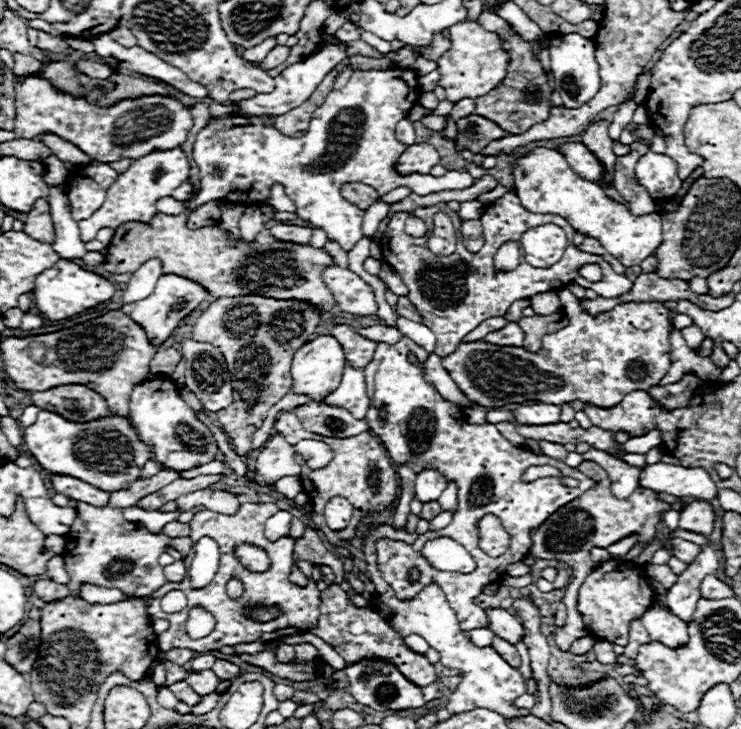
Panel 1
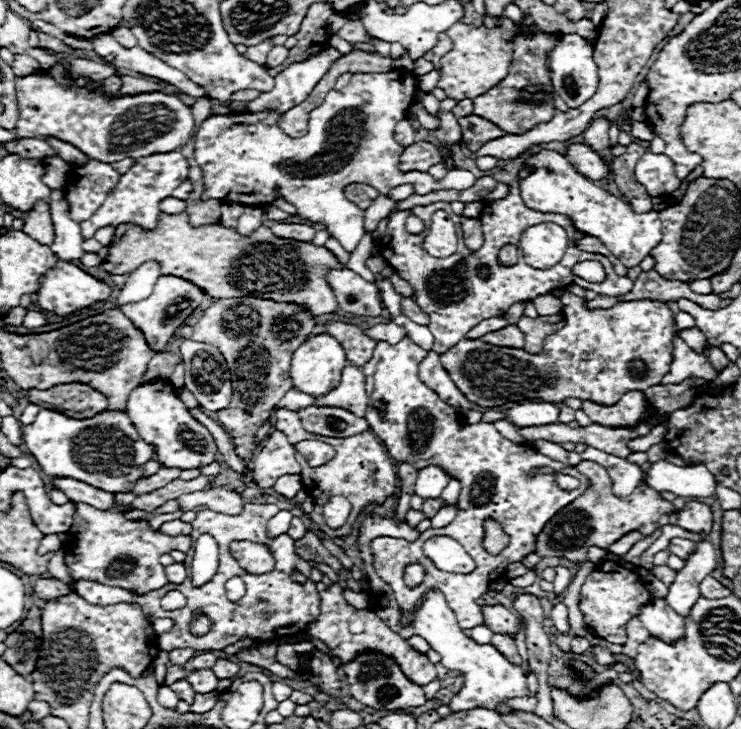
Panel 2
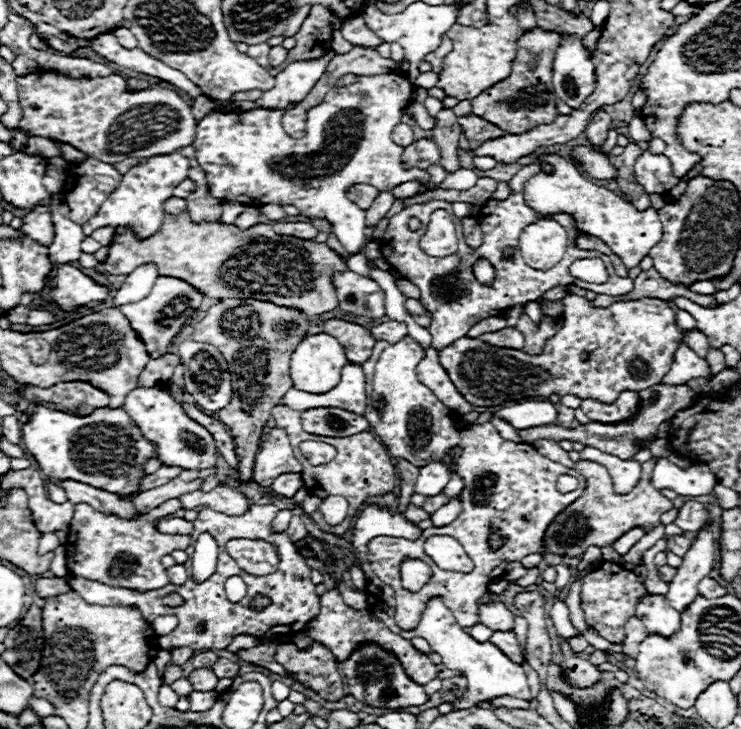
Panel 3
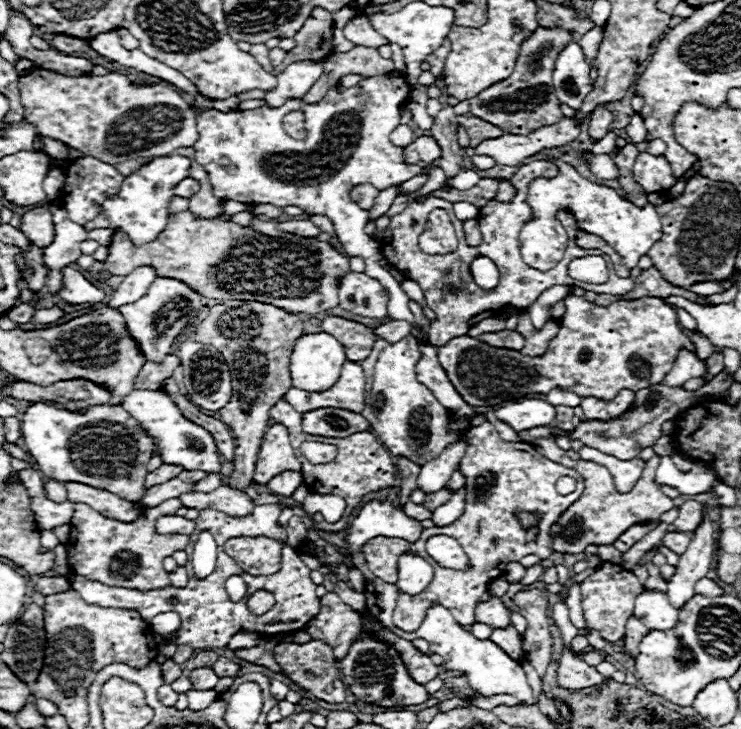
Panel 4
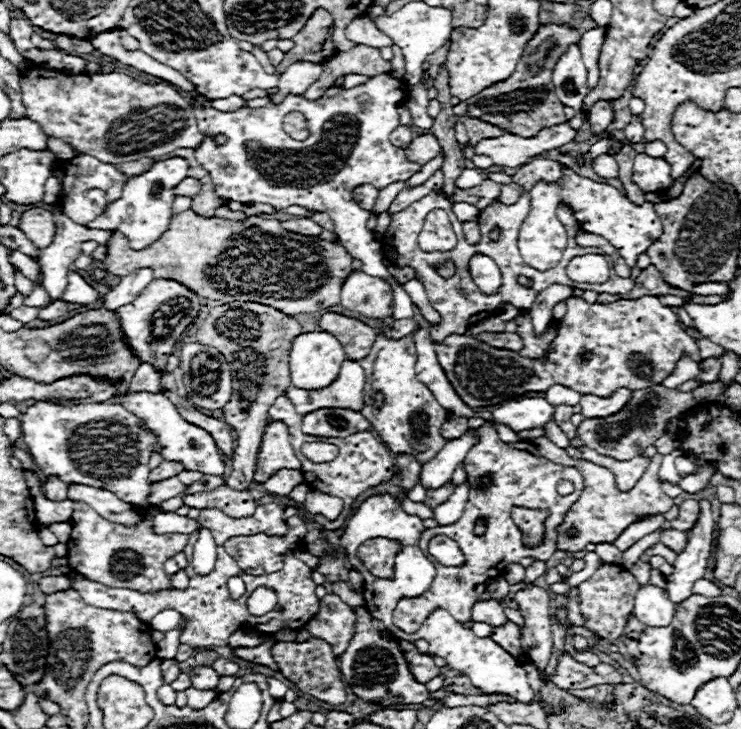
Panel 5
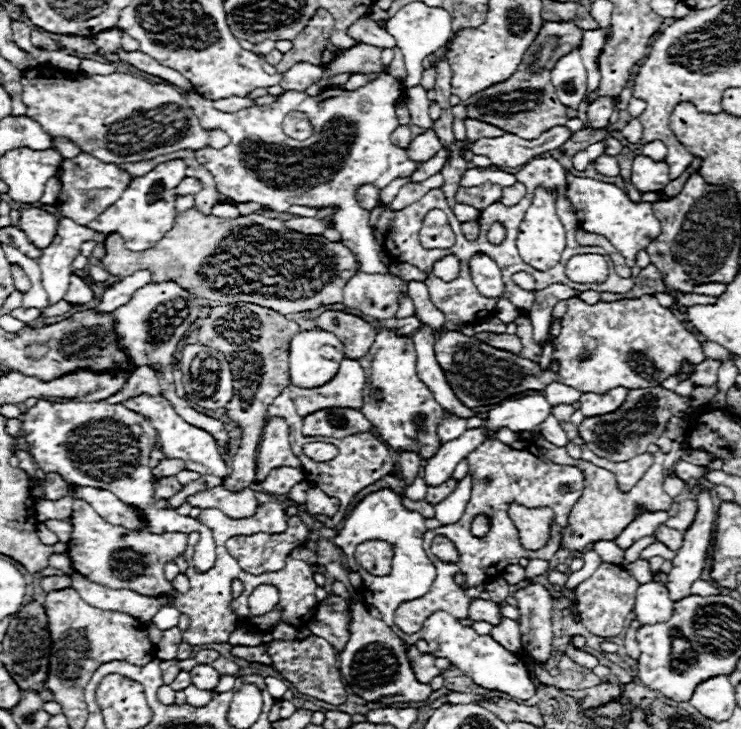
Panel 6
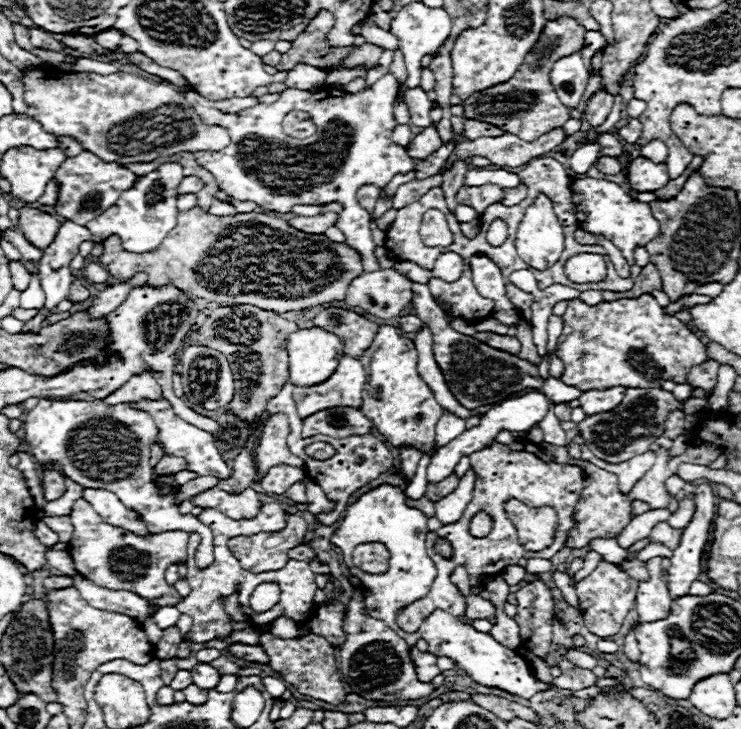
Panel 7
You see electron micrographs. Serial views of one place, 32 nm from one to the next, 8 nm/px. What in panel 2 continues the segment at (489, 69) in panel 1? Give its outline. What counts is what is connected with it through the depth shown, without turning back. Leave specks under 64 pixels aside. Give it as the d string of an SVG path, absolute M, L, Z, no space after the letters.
M502 18L502 22L504 22L502 28L494 28L494 30L464 22L458 22L452 28L448 28L446 34L452 40L452 50L444 54L440 60L440 82L438 82L438 88L442 88L448 98L474 100L476 96L488 92L508 76L508 68L512 60L510 38L518 36L518 28L508 18Z

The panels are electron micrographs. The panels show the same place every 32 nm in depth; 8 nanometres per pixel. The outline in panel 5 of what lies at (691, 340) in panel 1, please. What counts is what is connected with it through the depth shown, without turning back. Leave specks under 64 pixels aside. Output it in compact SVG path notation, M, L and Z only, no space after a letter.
M698 338L698 348L700 348L700 356L702 358L708 358L708 356L722 356L724 354L724 348L720 348L718 344L706 340L706 338Z

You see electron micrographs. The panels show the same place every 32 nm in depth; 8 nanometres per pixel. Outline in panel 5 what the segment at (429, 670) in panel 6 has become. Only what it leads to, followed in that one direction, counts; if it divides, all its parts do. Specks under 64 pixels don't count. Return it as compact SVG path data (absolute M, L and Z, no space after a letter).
M400 640L398 644L400 644L400 650L404 652L404 656L408 660L408 668L412 668L412 674L416 674L416 680L426 684L428 680L432 680L440 674L440 668L434 664L432 656L418 652L412 642Z

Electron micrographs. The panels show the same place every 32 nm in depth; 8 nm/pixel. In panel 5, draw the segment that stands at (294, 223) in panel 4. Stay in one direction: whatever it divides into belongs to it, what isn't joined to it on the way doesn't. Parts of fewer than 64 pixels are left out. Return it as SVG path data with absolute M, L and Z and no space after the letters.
M310 218L286 220L286 222L282 222L282 228L288 232L300 232L304 236L320 236L322 234L322 228L316 222L312 222Z

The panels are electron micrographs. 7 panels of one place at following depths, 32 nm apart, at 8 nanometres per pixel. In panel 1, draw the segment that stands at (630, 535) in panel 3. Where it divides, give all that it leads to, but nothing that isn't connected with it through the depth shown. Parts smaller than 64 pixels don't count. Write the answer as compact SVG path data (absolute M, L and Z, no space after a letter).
M628 536L628 538L624 538L624 540L620 540L620 542L612 544L612 546L608 546L606 550L608 550L614 558L624 558L634 544L636 544L636 536Z

